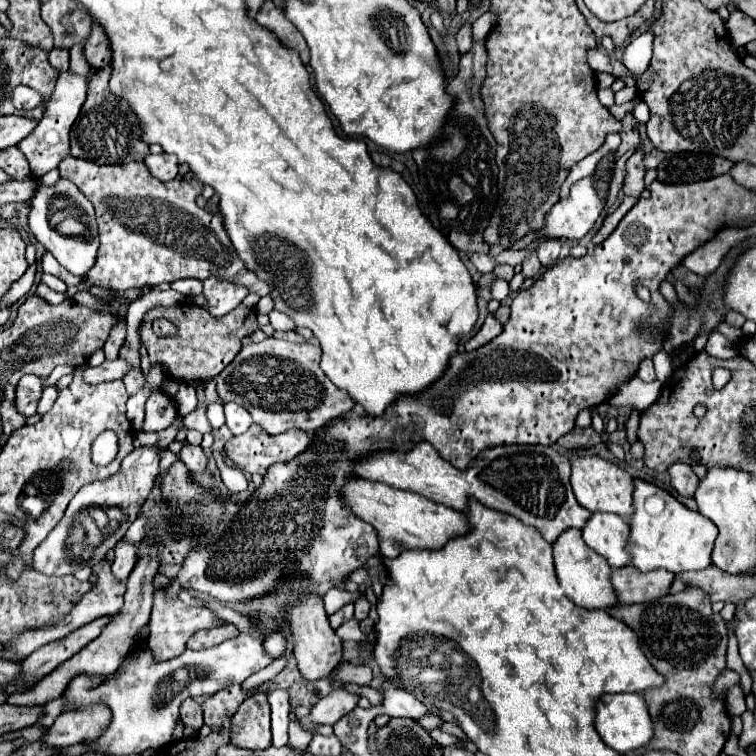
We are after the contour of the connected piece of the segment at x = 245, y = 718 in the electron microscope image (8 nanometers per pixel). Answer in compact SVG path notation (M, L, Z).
M267 693L247 697L233 717L231 743L243 749L267 749L271 745L271 719L269 719Z

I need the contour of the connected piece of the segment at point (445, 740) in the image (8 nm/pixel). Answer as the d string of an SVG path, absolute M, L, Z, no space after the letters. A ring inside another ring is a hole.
M435 729L428 732L431 734L432 738L442 747L449 745L459 745L462 747L460 740L456 736L445 733L440 729Z

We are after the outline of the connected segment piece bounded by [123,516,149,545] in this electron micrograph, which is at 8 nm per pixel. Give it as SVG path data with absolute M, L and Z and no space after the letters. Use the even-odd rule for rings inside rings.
M145 516L138 517L129 527L127 533L123 537L127 539L130 543L135 545L140 544L140 541L143 539L145 535L145 528L148 525L148 519Z

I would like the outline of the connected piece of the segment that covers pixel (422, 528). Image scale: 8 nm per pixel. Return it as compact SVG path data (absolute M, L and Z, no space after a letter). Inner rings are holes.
M351 477L343 487L343 499L357 517L377 529L381 537L381 555L387 559L399 557L403 549L441 549L449 539L469 533L469 521L461 511L433 503L411 491L393 489L385 483Z

